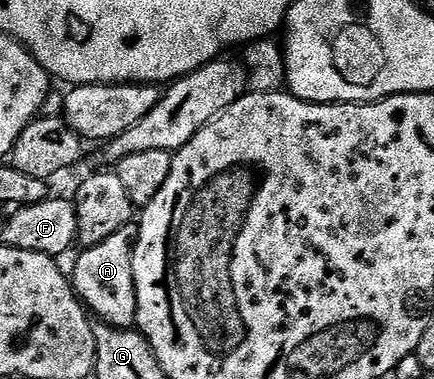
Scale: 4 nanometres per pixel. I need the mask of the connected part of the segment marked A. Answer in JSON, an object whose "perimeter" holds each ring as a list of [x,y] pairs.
{"perimeter":[[[134,222],[126,223],[113,237],[105,237],[97,245],[80,250],[75,259],[75,268],[69,271],[71,286],[98,322],[108,323],[116,329],[131,329],[136,326],[137,289],[133,281],[133,257],[135,241],[139,237],[138,226]]]}

